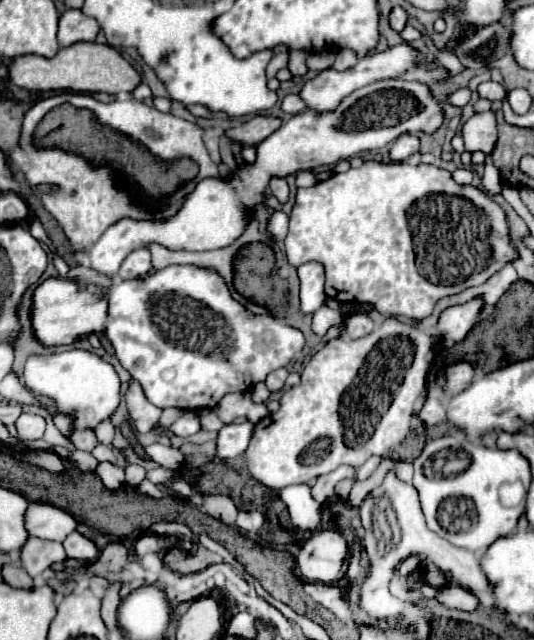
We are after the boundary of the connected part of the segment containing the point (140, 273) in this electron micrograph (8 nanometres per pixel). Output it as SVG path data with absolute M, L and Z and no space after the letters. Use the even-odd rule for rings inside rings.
M139 247L125 257L125 261L119 269L119 277L121 279L139 279L139 277L145 277L149 271L151 271L151 253L147 247Z

